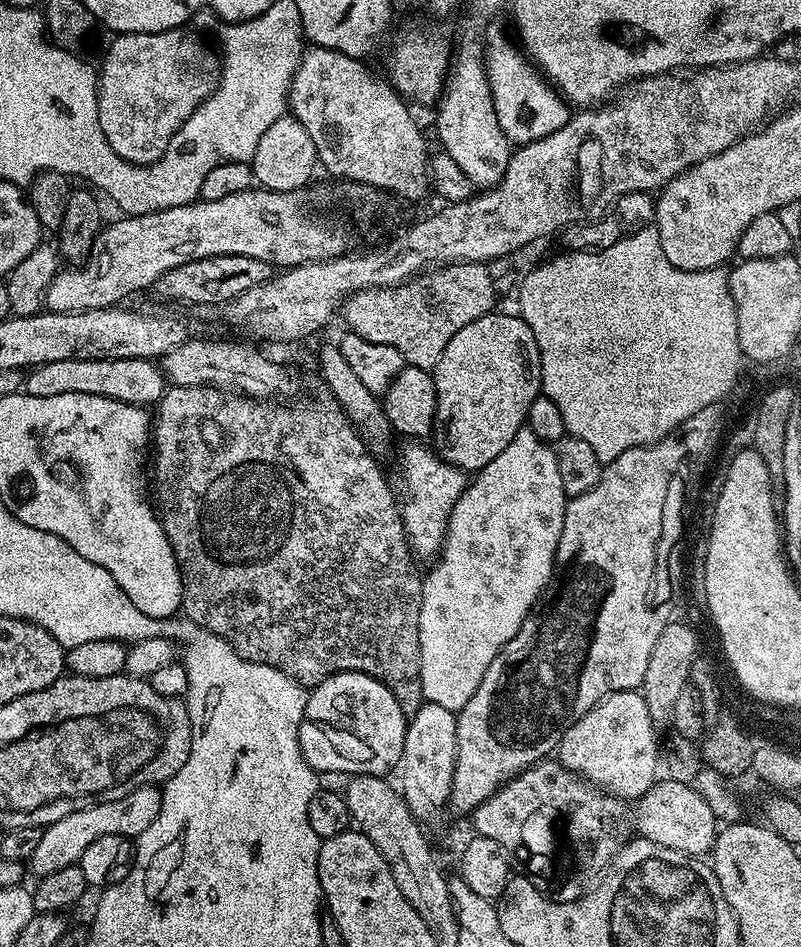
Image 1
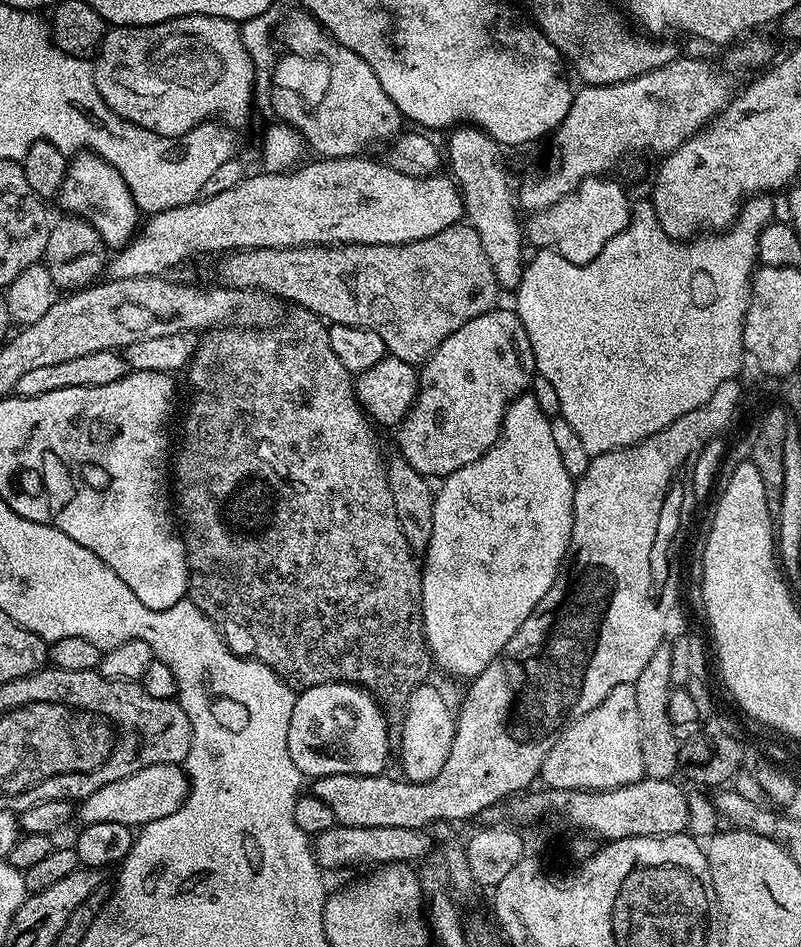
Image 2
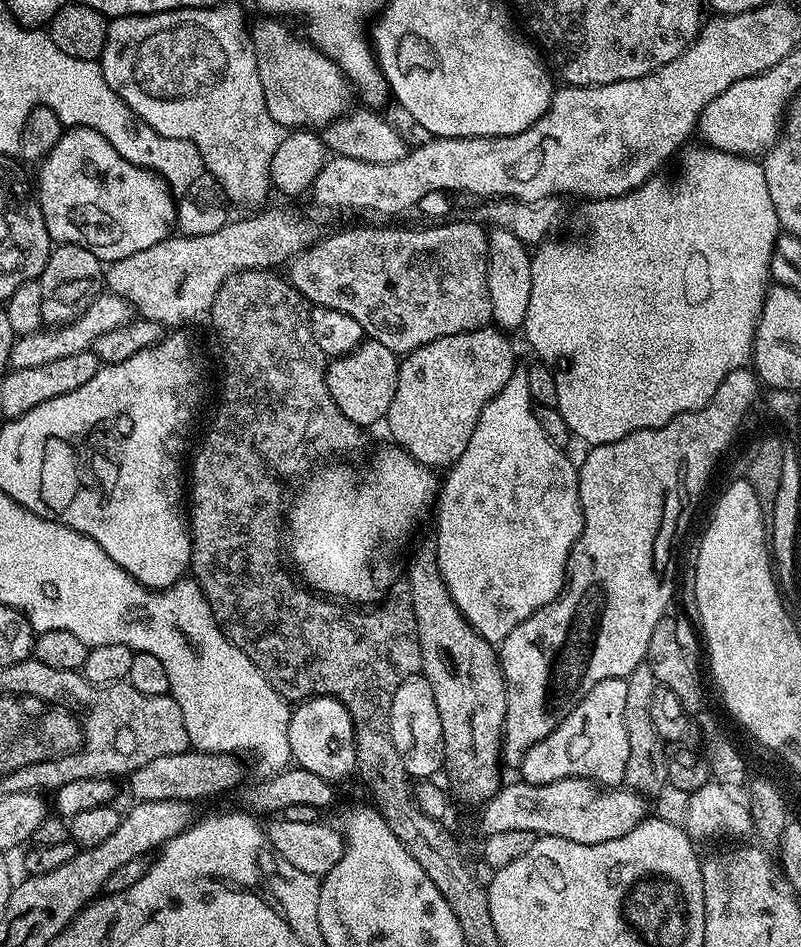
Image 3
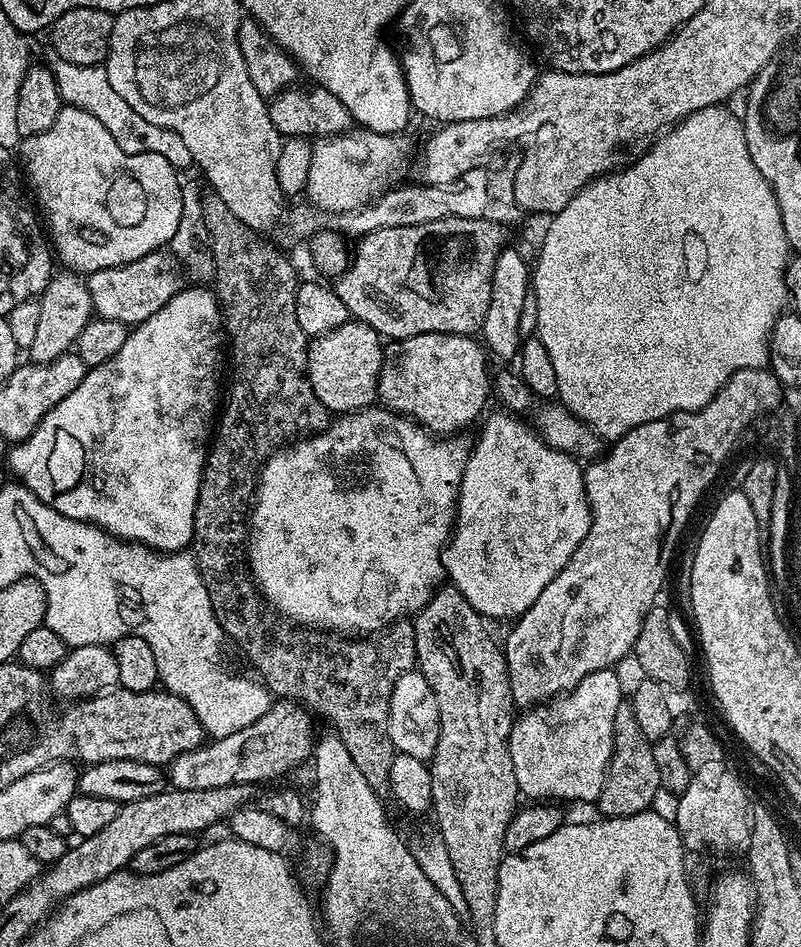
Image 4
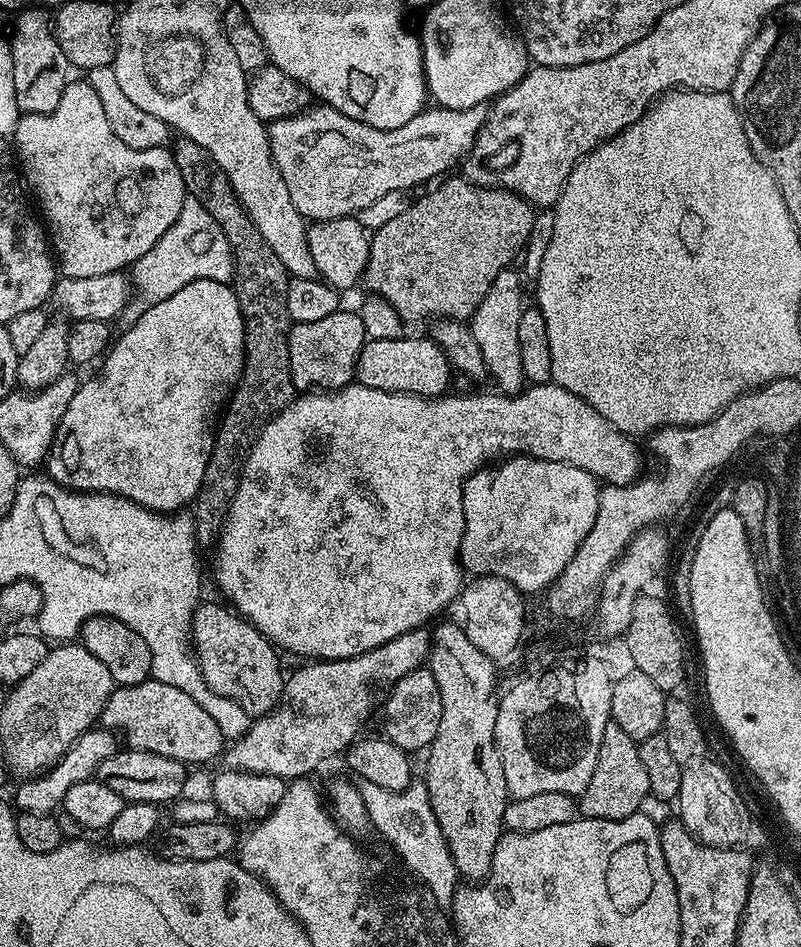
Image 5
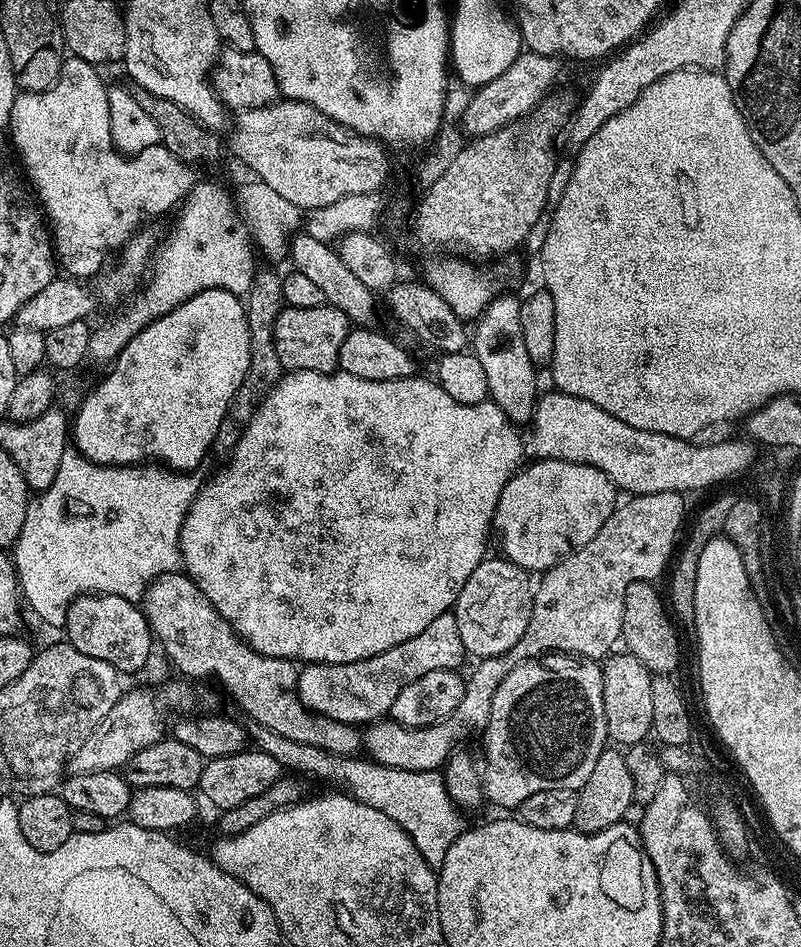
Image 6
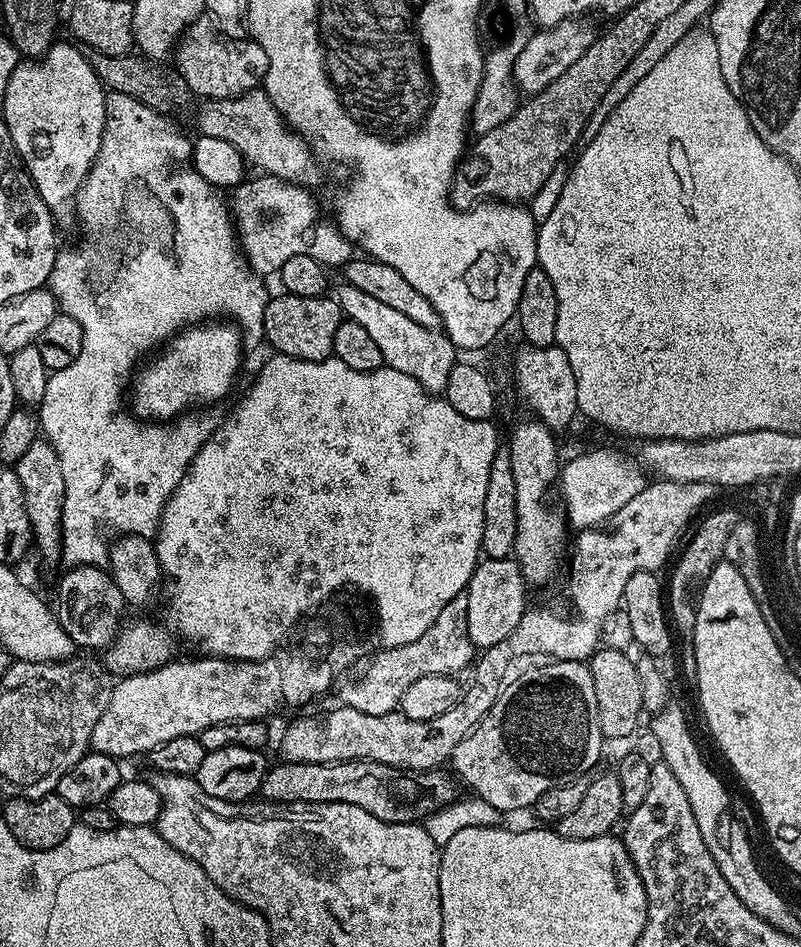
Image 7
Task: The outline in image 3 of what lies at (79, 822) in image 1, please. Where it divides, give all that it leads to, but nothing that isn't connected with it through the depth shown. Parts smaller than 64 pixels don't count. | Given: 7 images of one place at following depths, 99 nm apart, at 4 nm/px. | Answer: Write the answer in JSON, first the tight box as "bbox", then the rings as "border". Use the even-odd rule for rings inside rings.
{"bbox":[126,750,236,802],"border":[[[189,750],[178,754],[166,754],[162,758],[154,758],[146,766],[127,777],[126,783],[132,791],[132,800],[139,802],[162,802],[163,800],[186,800],[197,802],[203,796],[212,796],[215,792],[224,792],[236,780],[236,768],[229,757],[224,754],[198,752]]]}

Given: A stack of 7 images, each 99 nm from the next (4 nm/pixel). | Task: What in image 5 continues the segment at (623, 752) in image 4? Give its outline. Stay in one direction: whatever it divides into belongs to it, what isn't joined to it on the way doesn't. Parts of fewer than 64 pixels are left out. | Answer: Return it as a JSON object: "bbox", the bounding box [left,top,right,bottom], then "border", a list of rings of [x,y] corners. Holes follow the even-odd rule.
{"bbox":[578,723,650,820],"border":[[[609,723],[602,730],[602,746],[598,750],[598,762],[586,790],[578,797],[578,812],[590,820],[621,820],[630,818],[645,806],[644,799],[650,796],[650,778],[646,778],[646,766],[642,766],[640,745],[622,726]]]}

